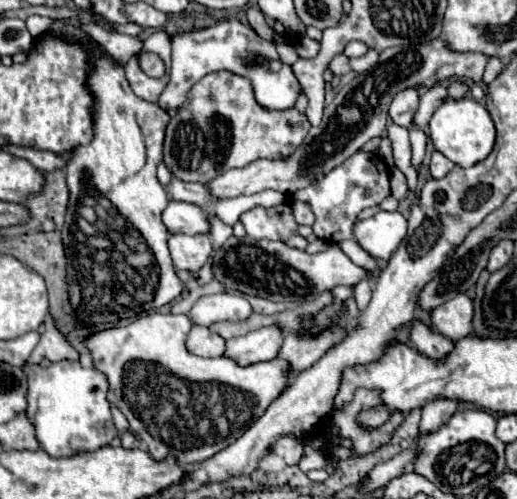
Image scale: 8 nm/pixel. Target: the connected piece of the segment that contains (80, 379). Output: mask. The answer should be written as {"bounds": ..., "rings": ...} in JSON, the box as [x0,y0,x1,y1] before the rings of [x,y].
{"bounds":[23,359,117,455],"rings":[[[67,359],[51,363],[47,369],[39,365],[23,365],[23,371],[29,379],[27,415],[33,419],[37,439],[49,455],[75,455],[81,449],[95,451],[103,445],[109,445],[117,435],[117,429],[111,421],[111,405],[105,399],[105,375],[95,369],[83,369],[79,361]]]}

